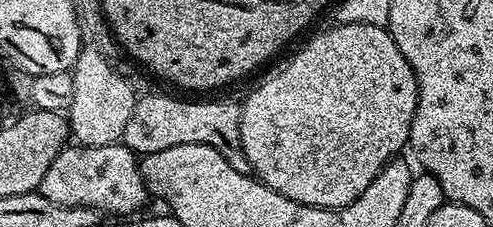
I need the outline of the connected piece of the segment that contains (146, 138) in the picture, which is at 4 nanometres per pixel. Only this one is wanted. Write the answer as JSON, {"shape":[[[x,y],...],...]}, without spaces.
{"shape":[[[152,93],[149,97],[141,96],[134,107],[134,115],[130,115],[130,123],[126,123],[126,131],[122,143],[133,153],[143,155],[166,151],[166,147],[178,147],[182,143],[198,143],[214,147],[234,167],[234,171],[248,173],[248,160],[242,151],[240,138],[240,105],[232,101],[183,101],[180,97],[167,97],[164,93]]]}

